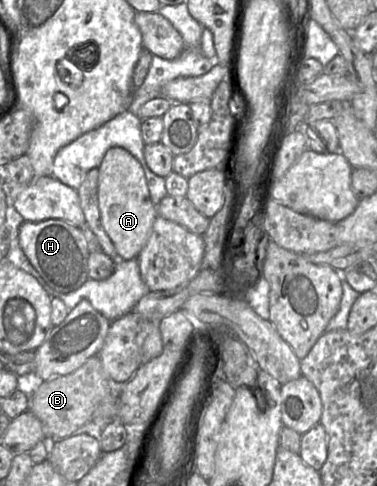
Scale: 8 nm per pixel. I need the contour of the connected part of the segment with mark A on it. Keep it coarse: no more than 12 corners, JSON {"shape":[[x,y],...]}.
{"shape":[[120,147],[98,170],[101,224],[135,259],[155,219],[144,171]]}

